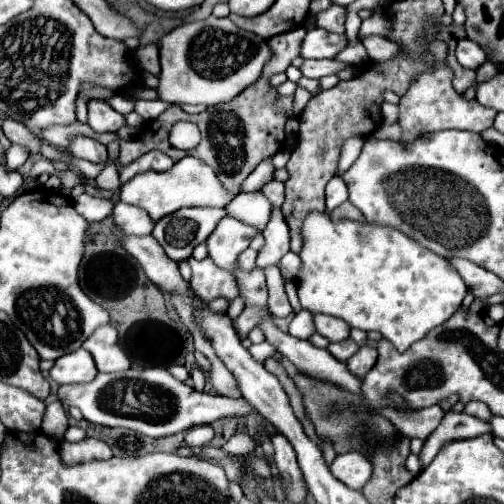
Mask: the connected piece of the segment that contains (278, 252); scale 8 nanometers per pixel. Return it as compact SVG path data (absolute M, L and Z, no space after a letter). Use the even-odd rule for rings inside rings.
M280 208L272 210L270 222L264 228L264 238L266 244L264 248L258 252L256 258L256 266L258 268L266 268L266 266L276 266L280 262L280 258L290 250L290 234L288 234L288 224L282 216Z

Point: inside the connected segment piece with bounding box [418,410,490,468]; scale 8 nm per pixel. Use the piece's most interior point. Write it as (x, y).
(455, 424)

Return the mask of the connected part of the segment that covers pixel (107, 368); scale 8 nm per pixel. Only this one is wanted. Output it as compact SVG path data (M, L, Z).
M112 324L100 326L82 346L92 354L98 372L120 372L130 368L130 358L118 346L118 334Z

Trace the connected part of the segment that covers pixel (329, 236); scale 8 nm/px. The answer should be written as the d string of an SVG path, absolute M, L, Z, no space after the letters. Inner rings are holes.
M310 212L302 226L302 238L302 268L298 280L298 298L302 308L310 310L312 314L322 312L342 318L348 326L360 328L364 332L376 330L388 338L398 348L398 352L404 352L432 328L446 322L464 300L466 284L458 272L444 258L422 248L418 242L394 228L358 224L352 220L334 224L326 212Z

